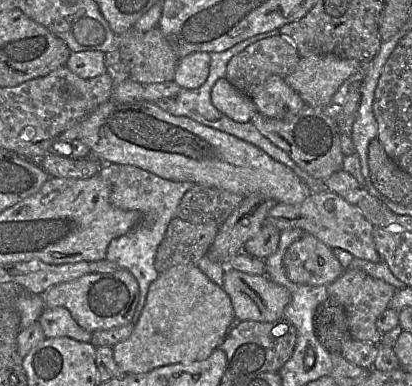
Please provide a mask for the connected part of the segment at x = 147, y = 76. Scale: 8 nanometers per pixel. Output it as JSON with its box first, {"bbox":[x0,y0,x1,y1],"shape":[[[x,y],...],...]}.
{"bbox":[116,26,179,85],"shape":[[[158,26],[146,32],[134,27],[129,29],[117,36],[116,48],[120,52],[120,60],[127,66],[131,80],[142,85],[174,81],[179,58]]]}

